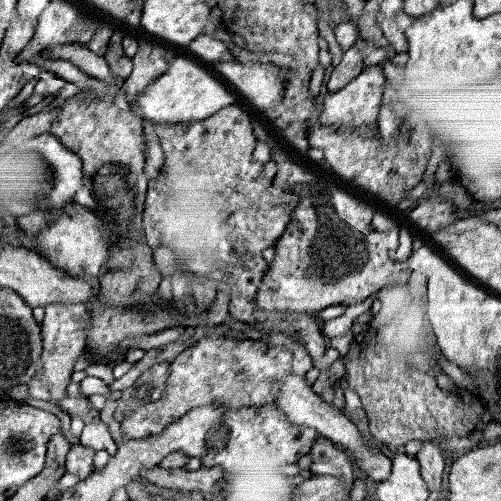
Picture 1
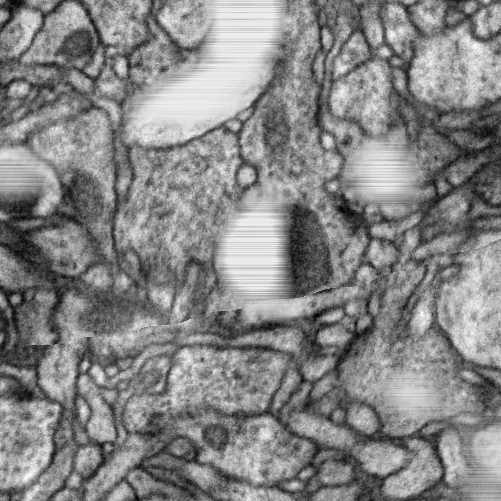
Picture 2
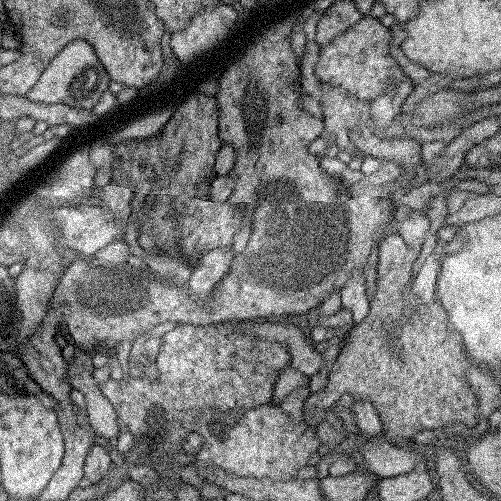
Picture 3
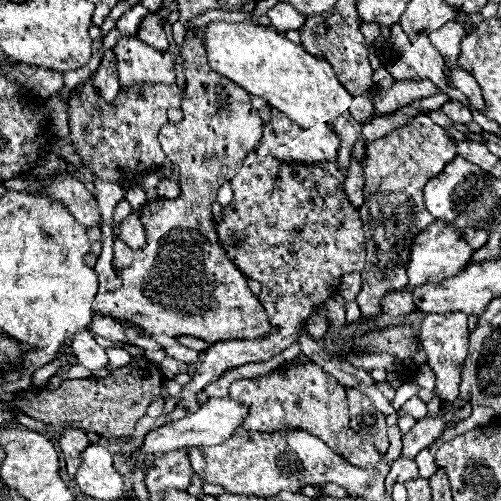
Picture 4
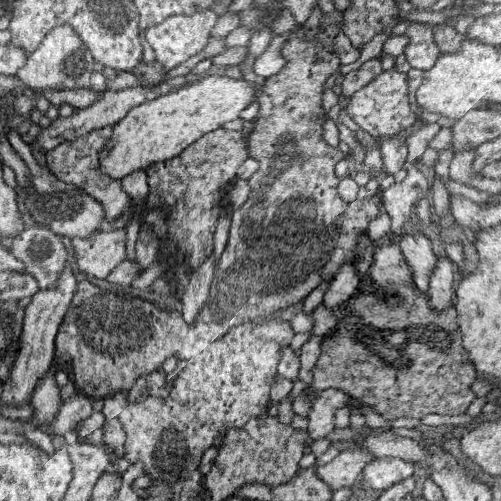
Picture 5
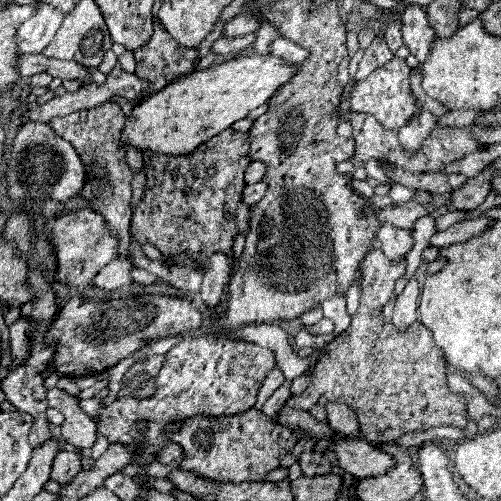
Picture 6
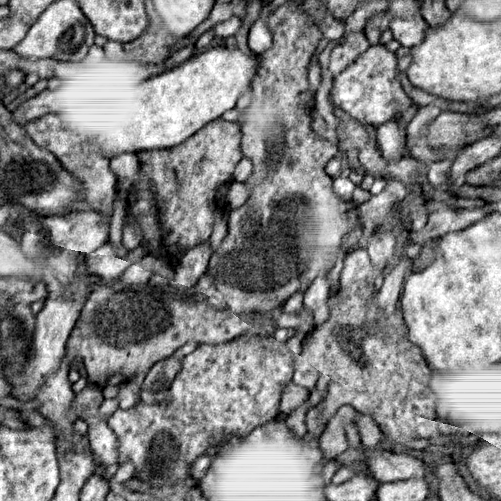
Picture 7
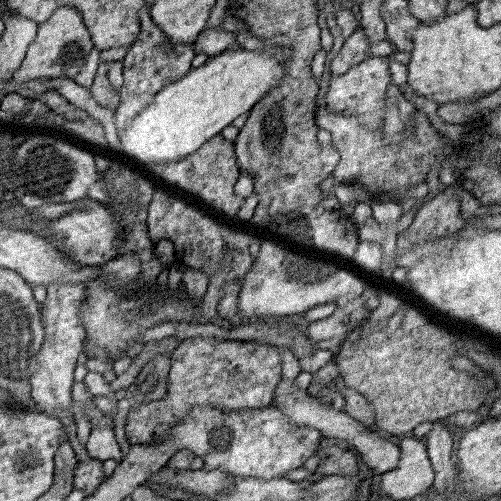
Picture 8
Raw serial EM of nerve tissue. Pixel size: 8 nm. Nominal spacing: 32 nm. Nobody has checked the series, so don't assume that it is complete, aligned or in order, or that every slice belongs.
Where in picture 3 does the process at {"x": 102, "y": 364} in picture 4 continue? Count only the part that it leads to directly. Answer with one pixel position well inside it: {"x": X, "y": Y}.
{"x": 424, "y": 290}

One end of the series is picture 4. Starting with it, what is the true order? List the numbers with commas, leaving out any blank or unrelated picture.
4, 1, 8, 2, 6, 3, 7, 5

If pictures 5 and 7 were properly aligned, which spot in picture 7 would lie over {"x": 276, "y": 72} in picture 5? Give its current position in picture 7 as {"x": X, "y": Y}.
{"x": 265, "y": 46}

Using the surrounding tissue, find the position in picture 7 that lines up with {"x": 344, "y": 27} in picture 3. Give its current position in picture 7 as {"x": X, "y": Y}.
{"x": 354, "y": 55}

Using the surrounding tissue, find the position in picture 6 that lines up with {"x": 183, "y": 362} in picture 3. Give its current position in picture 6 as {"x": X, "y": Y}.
{"x": 185, "y": 373}

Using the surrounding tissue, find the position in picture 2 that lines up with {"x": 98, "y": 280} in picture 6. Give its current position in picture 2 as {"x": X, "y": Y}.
{"x": 89, "y": 275}

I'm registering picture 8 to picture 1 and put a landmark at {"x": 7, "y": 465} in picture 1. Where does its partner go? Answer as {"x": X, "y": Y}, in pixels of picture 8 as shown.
{"x": 15, "y": 483}

